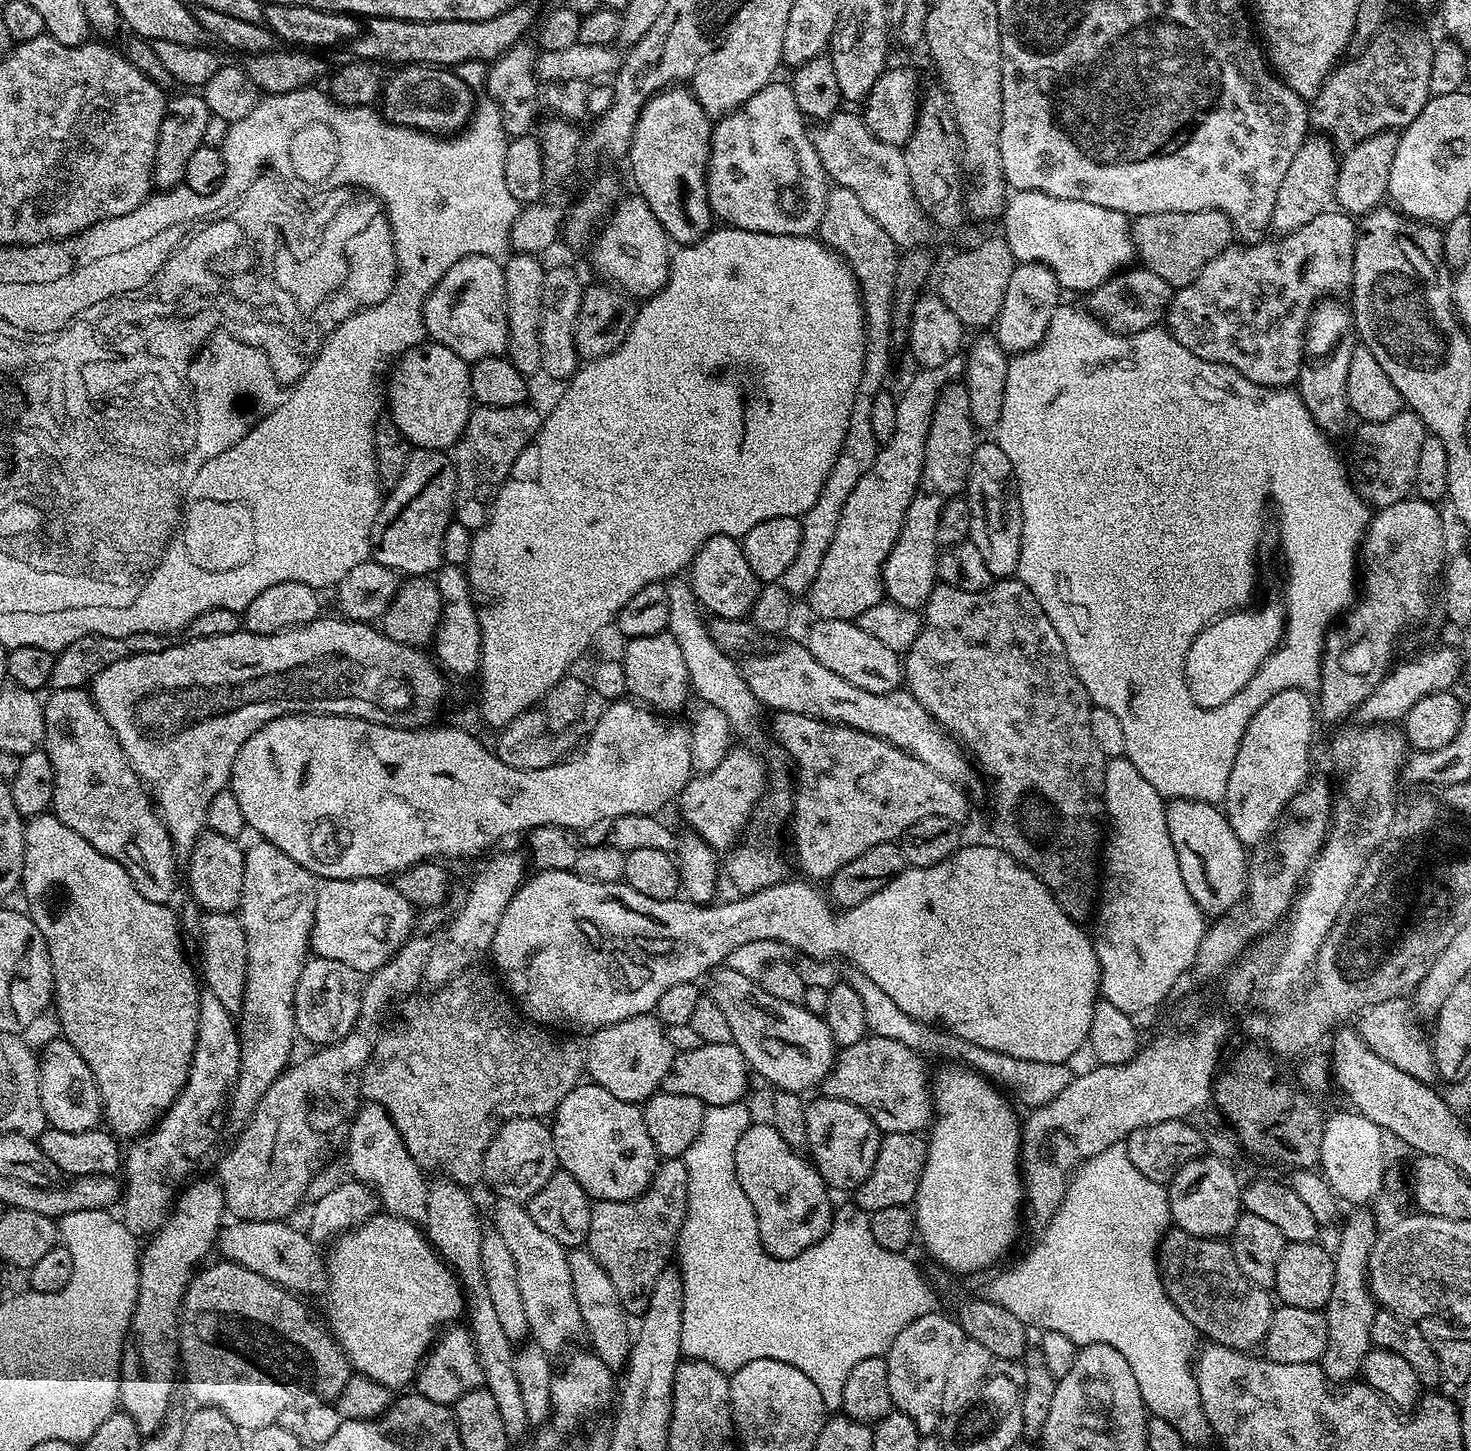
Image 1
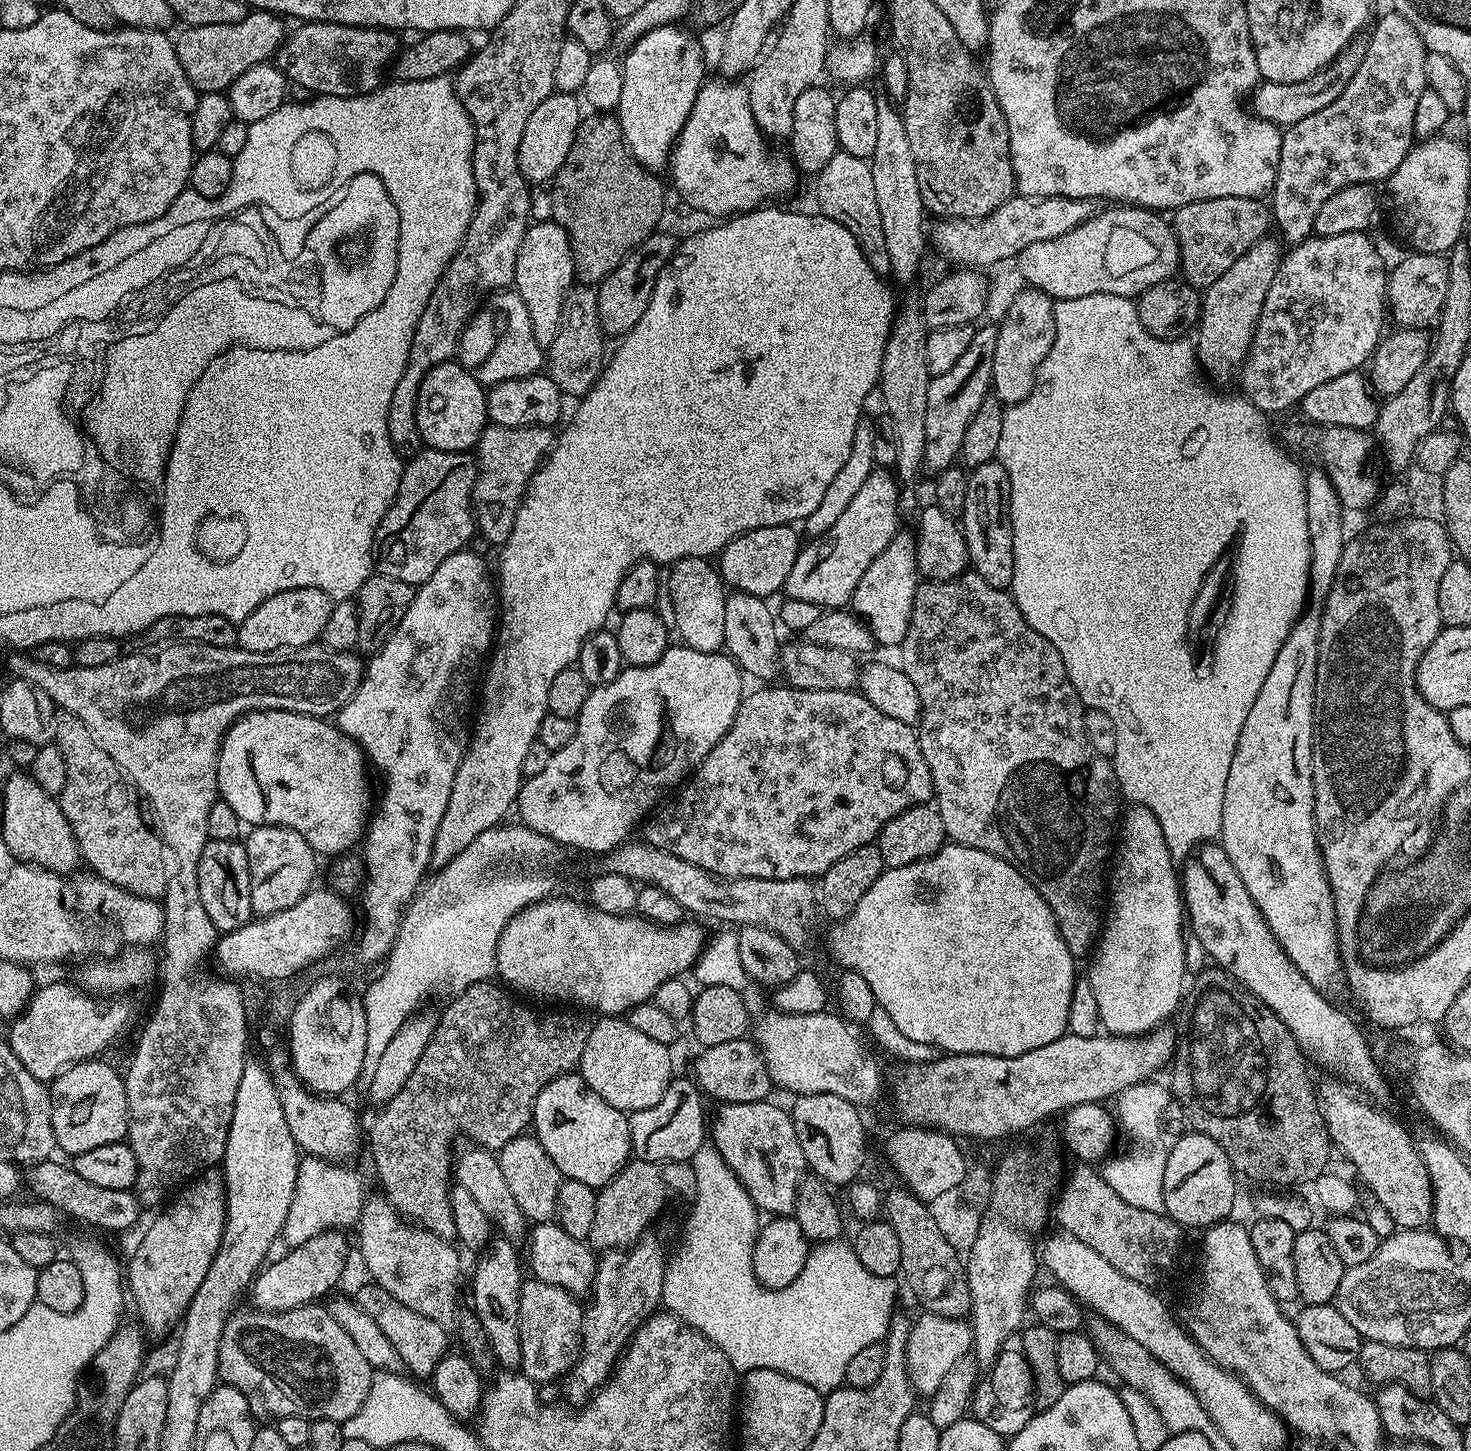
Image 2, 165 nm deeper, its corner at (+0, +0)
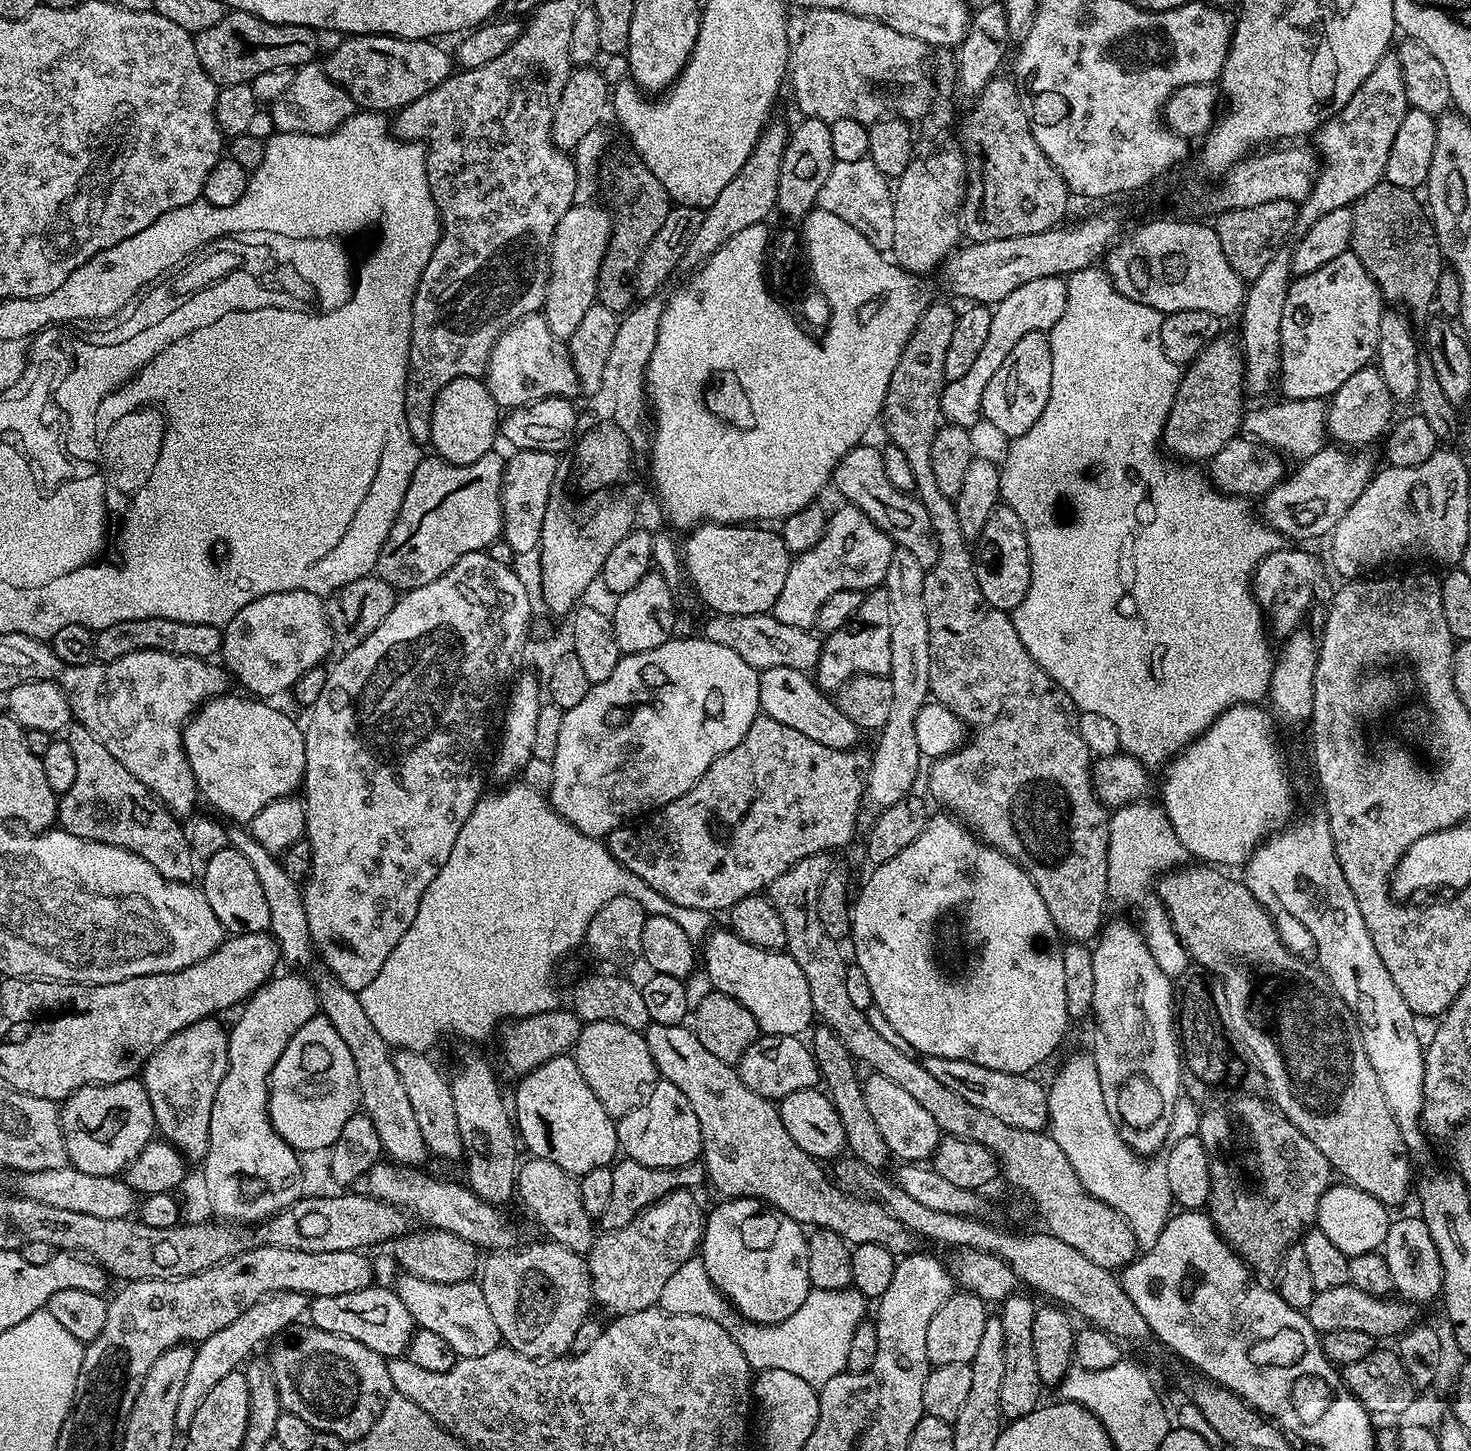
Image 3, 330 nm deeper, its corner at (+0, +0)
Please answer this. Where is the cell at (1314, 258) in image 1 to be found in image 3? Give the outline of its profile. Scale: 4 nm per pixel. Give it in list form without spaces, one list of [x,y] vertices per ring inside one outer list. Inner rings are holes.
[[[1349,250],[1289,283],[1280,327],[1278,385],[1289,400],[1331,398],[1358,370],[1373,363],[1378,346],[1378,326],[1386,301],[1374,278]]]

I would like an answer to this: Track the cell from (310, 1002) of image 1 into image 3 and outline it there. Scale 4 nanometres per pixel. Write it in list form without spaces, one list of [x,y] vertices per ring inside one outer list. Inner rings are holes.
[[[317,1014],[290,1038],[286,1050],[282,1050],[282,1058],[278,1058],[274,1070],[268,1075],[268,1116],[272,1125],[276,1133],[298,1152],[325,1151],[337,1142],[344,1124],[360,1107],[358,1070],[350,1055],[350,1046],[342,1042],[342,1034],[338,1034],[325,1016]]]

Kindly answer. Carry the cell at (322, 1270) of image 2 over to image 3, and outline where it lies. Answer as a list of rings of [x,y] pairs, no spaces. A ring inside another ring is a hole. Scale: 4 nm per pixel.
[[[273,1292],[255,1303],[250,1309],[244,1311],[230,1325],[210,1338],[201,1341],[196,1347],[193,1365],[190,1366],[189,1377],[186,1378],[185,1388],[178,1398],[177,1413],[175,1414],[175,1426],[179,1433],[187,1433],[190,1422],[198,1406],[202,1404],[206,1394],[210,1392],[226,1376],[237,1371],[248,1359],[248,1354],[262,1341],[276,1335],[294,1323],[300,1316],[307,1313],[309,1297],[302,1292]]]

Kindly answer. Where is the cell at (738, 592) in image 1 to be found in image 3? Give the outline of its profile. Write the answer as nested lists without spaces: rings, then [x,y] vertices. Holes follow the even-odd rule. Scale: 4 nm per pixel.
[[[770,667],[760,672],[759,704],[761,713],[784,726],[798,730],[811,741],[830,749],[849,751],[857,744],[860,729],[846,717],[835,701],[826,696],[810,679],[807,673],[790,667]]]

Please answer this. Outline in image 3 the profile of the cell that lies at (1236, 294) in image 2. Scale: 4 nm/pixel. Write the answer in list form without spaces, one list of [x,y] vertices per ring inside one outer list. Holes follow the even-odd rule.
[[[1221,334],[1212,340],[1196,359],[1183,369],[1180,385],[1176,387],[1176,401],[1172,403],[1170,414],[1164,423],[1162,444],[1177,461],[1180,462],[1207,462],[1212,459],[1226,442],[1230,442],[1241,431],[1246,405],[1246,377],[1244,374],[1244,354],[1235,339],[1227,340],[1227,335]]]

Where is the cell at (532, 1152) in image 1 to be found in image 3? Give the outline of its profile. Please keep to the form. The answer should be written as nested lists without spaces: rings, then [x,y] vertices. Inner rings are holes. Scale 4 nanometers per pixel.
[[[528,1158],[519,1165],[516,1173],[515,1195],[544,1223],[548,1231],[549,1241],[566,1246],[570,1250],[586,1254],[592,1248],[594,1231],[594,1217],[588,1213],[586,1206],[582,1206],[582,1190],[580,1181],[571,1176],[562,1166],[555,1162],[546,1162]]]

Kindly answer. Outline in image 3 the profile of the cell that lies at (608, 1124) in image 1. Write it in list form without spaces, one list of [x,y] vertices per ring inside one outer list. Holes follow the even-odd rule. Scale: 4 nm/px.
[[[571,1055],[550,1058],[539,1064],[533,1072],[521,1075],[519,1080],[520,1085],[516,1088],[516,1108],[514,1104],[514,1127],[523,1147],[525,1144],[535,1159],[555,1162],[562,1166],[562,1170],[577,1178],[585,1176],[590,1170],[609,1167],[617,1159],[616,1120],[606,1114],[594,1090],[586,1086],[586,1078],[582,1078],[582,1070],[578,1070]]]

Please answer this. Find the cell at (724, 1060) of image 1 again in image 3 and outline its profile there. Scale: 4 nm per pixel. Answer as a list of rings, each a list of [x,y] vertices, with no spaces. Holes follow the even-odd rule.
[[[757,1035],[738,1061],[742,1082],[746,1082],[754,1094],[773,1102],[779,1102],[798,1090],[817,1087],[822,1080],[820,1068],[812,1057],[811,1047],[802,1041],[800,1036]]]

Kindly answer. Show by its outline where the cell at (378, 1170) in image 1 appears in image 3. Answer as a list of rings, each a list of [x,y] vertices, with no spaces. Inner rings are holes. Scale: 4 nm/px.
[[[404,1274],[401,1277],[401,1280],[394,1284],[394,1291],[400,1295],[402,1302],[406,1302],[406,1310],[410,1310],[413,1320],[419,1327],[430,1330],[433,1334],[439,1334],[456,1351],[457,1357],[490,1354],[490,1350],[501,1347],[498,1325],[494,1323],[494,1317],[490,1314],[490,1306],[486,1306],[486,1298],[475,1279],[463,1280],[457,1284],[435,1284],[426,1282],[417,1276]]]

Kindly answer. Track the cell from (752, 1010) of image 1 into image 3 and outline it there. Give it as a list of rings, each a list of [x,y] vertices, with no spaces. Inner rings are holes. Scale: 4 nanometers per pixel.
[[[871,1073],[869,1077],[863,1083],[867,1110],[874,1117],[891,1155],[905,1163],[918,1164],[931,1159],[940,1144],[942,1133],[930,1112],[919,1105],[902,1086],[895,1085],[884,1075]]]

